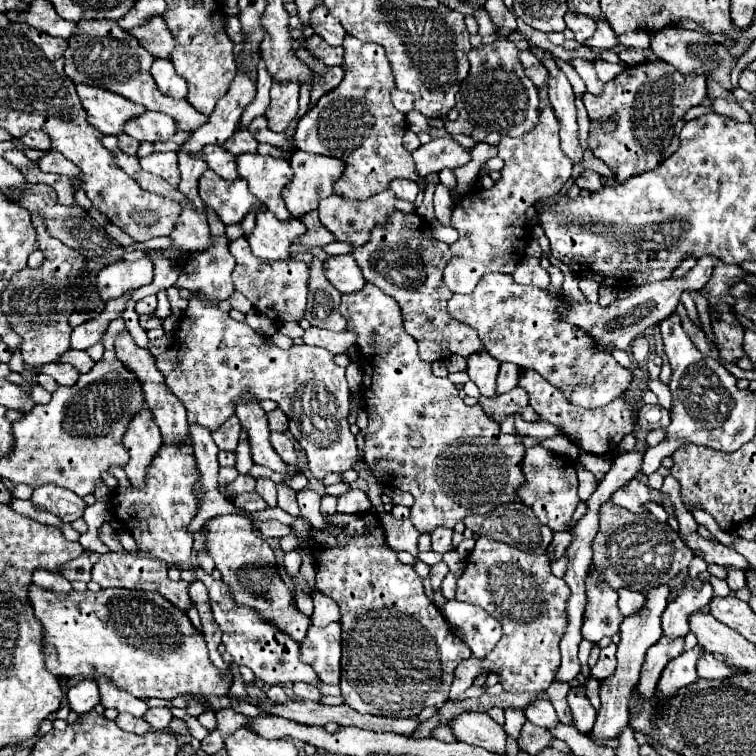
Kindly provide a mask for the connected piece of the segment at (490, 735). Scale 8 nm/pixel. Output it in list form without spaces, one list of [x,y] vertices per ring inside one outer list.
[[[462,712],[460,716],[452,718],[448,726],[452,728],[452,734],[456,736],[458,742],[480,746],[484,750],[504,754],[506,732],[488,714]]]

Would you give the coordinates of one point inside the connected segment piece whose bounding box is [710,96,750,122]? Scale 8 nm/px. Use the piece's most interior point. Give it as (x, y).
(728, 106)

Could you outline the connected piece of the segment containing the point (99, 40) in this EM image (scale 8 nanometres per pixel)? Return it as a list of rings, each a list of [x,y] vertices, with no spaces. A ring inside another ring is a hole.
[[[80,20],[76,24],[74,34],[68,38],[68,48],[64,52],[64,58],[66,58],[64,70],[74,84],[100,86],[132,102],[142,104],[148,110],[166,112],[176,120],[178,130],[194,132],[196,128],[200,128],[200,124],[204,124],[204,120],[208,120],[208,116],[196,112],[186,100],[172,100],[170,96],[164,96],[156,88],[156,82],[150,76],[150,66],[154,62],[154,56],[148,54],[138,44],[136,38],[132,38],[112,20]]]

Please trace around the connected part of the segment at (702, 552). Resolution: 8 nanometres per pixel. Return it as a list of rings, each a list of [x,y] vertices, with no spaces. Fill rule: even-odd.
[[[692,532],[692,534],[682,536],[682,540],[684,540],[684,544],[688,544],[688,548],[692,548],[692,552],[696,556],[700,556],[708,564],[736,566],[740,570],[746,570],[750,566],[750,562],[742,554],[734,552],[732,548],[720,544],[714,538],[702,538],[698,532]]]

